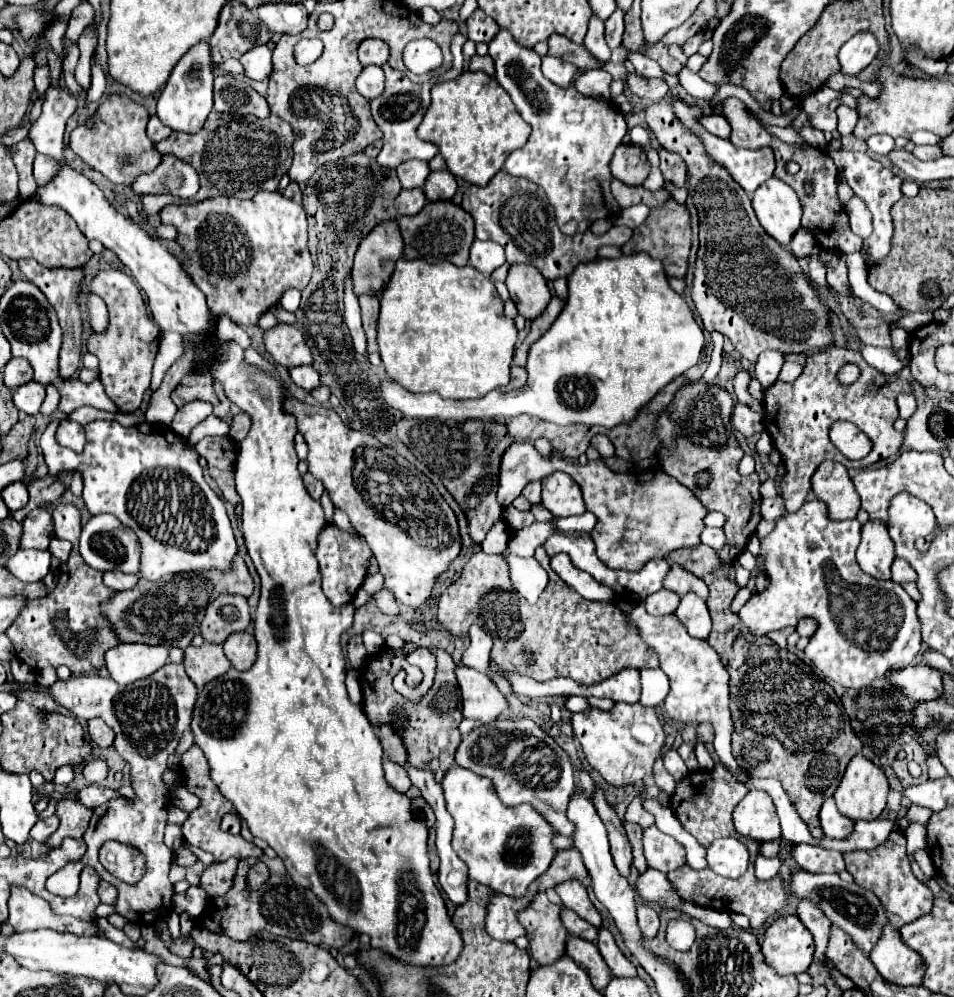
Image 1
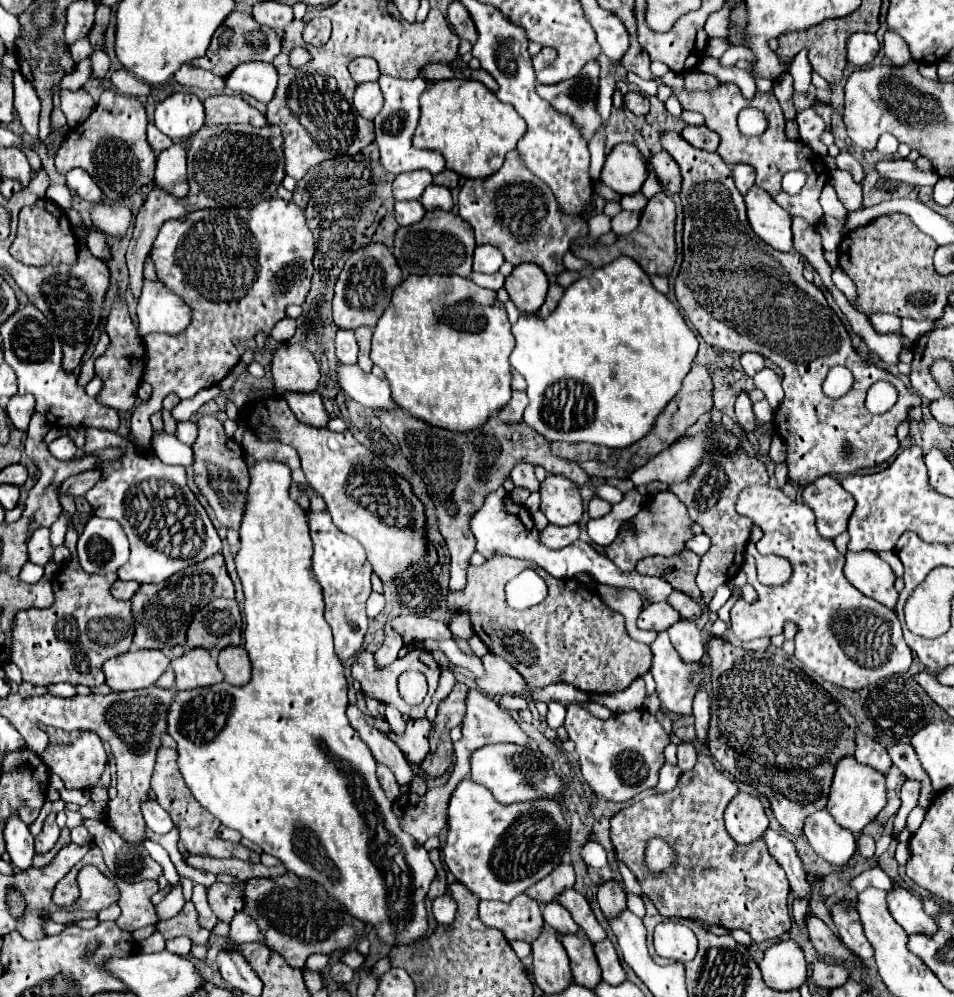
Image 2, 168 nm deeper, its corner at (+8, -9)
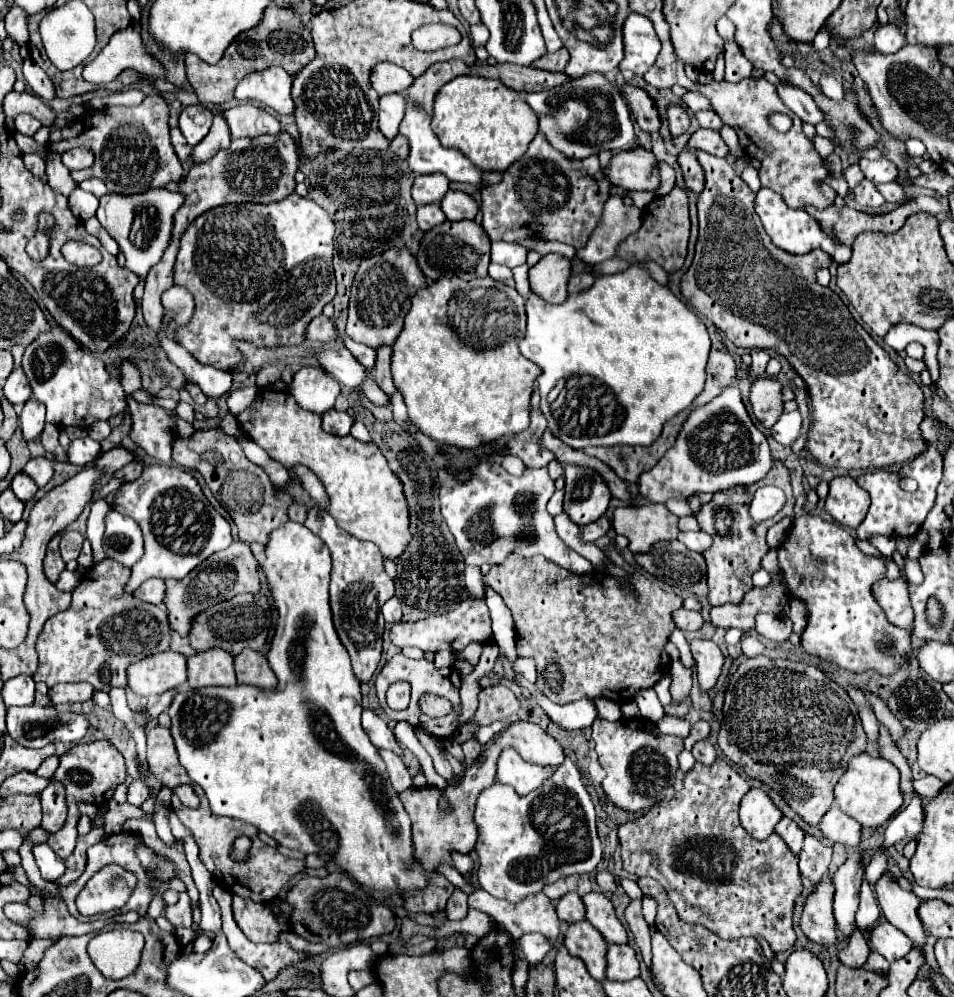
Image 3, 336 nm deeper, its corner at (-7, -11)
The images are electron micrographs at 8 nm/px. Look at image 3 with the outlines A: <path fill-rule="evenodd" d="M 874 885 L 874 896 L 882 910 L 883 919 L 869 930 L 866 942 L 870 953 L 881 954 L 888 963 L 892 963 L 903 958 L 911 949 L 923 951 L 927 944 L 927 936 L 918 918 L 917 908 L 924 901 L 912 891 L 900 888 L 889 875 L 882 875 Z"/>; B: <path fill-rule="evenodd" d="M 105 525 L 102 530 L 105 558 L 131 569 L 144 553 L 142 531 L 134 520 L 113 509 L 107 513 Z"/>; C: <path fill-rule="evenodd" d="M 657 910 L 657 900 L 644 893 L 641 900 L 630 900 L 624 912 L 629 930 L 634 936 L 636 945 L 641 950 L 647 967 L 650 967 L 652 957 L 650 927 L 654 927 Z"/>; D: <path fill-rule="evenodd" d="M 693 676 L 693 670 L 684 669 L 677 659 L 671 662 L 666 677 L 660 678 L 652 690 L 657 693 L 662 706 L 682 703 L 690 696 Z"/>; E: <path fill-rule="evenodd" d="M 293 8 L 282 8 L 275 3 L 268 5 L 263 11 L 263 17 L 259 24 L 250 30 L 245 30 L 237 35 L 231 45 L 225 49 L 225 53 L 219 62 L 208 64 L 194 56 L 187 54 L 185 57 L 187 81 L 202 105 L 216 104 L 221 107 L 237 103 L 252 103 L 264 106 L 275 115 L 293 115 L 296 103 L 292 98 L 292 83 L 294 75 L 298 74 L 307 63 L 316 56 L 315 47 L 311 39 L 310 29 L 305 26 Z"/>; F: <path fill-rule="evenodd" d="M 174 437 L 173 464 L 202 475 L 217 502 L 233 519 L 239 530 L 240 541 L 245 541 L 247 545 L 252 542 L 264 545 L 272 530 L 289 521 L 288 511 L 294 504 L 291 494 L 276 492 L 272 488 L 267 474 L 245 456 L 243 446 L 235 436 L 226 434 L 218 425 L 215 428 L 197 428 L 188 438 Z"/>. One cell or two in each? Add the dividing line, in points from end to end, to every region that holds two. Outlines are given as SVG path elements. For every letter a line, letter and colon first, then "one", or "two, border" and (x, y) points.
A: two, border (882, 919), (889, 921), (904, 933), (912, 948)
B: one
C: two, border (641, 900), (641, 913), (649, 927)
D: two, border (667, 674), (671, 678), (669, 693), (672, 701)
E: two, border (293, 76), (278, 65), (271, 65), (251, 71), (234, 87), (233, 98), (235, 101)
F: one

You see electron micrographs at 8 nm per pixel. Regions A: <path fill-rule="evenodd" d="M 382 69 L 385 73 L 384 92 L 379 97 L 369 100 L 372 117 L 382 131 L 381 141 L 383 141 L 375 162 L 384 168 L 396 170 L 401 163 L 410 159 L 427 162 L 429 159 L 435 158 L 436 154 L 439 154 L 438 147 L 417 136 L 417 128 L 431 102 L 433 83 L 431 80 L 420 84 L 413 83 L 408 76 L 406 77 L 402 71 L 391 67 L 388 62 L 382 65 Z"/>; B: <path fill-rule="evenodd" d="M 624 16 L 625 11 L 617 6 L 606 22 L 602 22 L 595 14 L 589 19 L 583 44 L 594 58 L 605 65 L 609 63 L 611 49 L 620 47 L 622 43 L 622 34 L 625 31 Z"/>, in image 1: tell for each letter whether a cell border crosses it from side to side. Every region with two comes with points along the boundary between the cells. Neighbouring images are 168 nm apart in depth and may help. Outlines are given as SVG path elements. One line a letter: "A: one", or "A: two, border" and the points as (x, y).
A: one
B: two, border (604, 22), (604, 38), (611, 48)

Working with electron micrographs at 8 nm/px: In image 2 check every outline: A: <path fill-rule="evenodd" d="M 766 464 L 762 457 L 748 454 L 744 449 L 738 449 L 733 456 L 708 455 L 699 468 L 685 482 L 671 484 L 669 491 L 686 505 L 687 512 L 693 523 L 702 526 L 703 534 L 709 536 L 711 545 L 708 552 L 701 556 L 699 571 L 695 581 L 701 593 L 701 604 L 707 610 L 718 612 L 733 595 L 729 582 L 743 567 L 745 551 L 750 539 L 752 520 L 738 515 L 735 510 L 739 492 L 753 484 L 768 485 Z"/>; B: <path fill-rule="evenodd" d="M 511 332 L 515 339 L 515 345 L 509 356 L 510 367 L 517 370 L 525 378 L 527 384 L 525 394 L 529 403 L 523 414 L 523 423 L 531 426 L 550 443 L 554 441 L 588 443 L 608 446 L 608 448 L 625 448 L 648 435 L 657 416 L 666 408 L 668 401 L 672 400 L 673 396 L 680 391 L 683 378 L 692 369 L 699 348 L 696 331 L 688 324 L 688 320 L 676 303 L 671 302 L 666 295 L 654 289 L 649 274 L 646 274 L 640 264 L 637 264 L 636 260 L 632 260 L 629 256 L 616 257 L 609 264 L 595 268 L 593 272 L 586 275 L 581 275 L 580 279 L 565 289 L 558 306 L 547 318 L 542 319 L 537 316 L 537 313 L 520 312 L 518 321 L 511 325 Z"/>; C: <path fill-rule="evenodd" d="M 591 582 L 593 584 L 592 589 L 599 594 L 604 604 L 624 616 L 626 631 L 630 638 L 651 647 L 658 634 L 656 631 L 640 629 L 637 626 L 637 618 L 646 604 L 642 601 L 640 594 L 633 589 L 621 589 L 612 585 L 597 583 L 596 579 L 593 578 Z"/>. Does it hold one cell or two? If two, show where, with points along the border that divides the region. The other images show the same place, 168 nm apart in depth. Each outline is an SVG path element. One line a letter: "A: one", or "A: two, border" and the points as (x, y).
A: two, border (726, 583), (722, 583), (715, 590), (710, 601), (704, 606)
B: one
C: one

